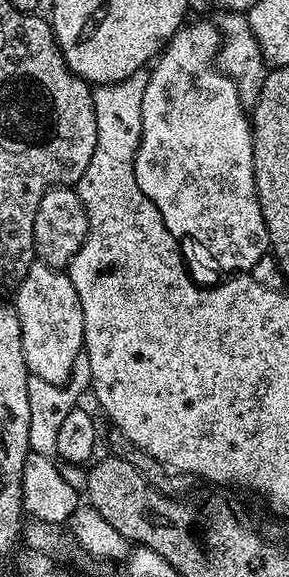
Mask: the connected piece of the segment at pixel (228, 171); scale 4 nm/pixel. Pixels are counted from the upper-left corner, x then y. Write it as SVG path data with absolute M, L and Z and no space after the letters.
M208 19L197 20L186 23L178 32L171 37L165 45L161 55L157 57L152 65L153 72L148 73L149 81L143 90L143 126L141 127L141 141L137 147L137 153L133 159L133 169L135 170L135 182L151 202L159 210L167 230L178 238L186 236L189 240L194 240L197 244L202 244L209 251L209 256L221 268L226 268L229 274L245 274L260 262L270 251L269 231L263 218L261 203L257 197L257 187L255 186L255 166L253 165L253 130L247 110L241 104L241 99L237 93L237 88L233 84L233 79L226 76L219 70L218 56L221 51L221 35L219 30Z

